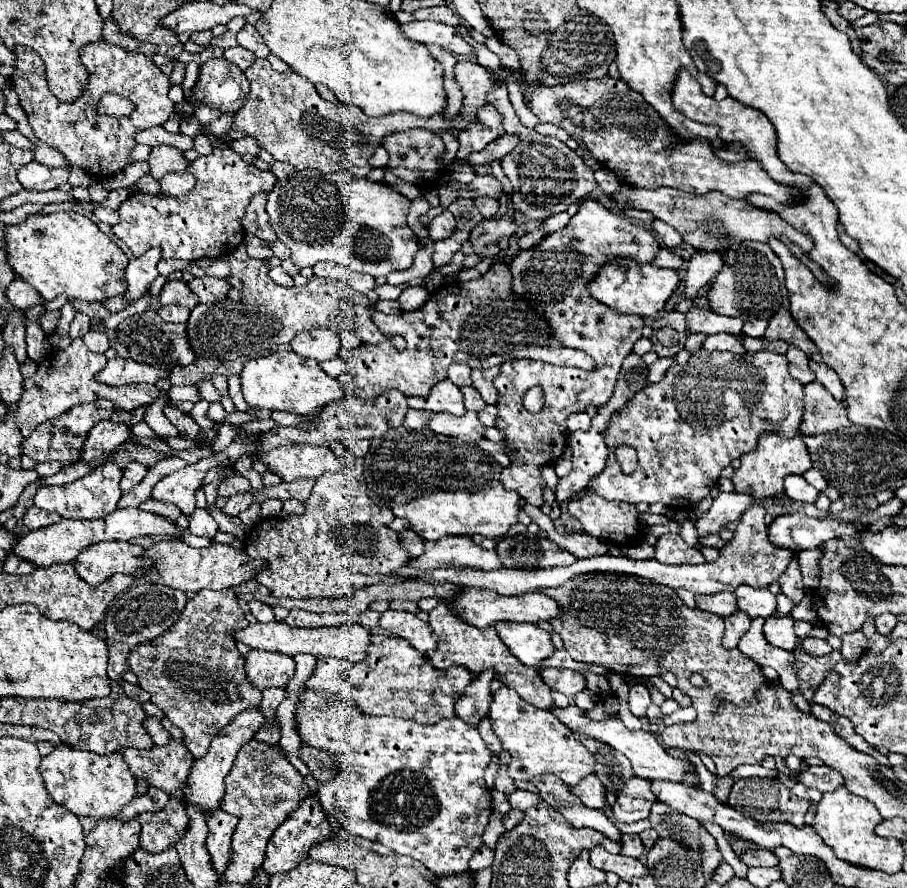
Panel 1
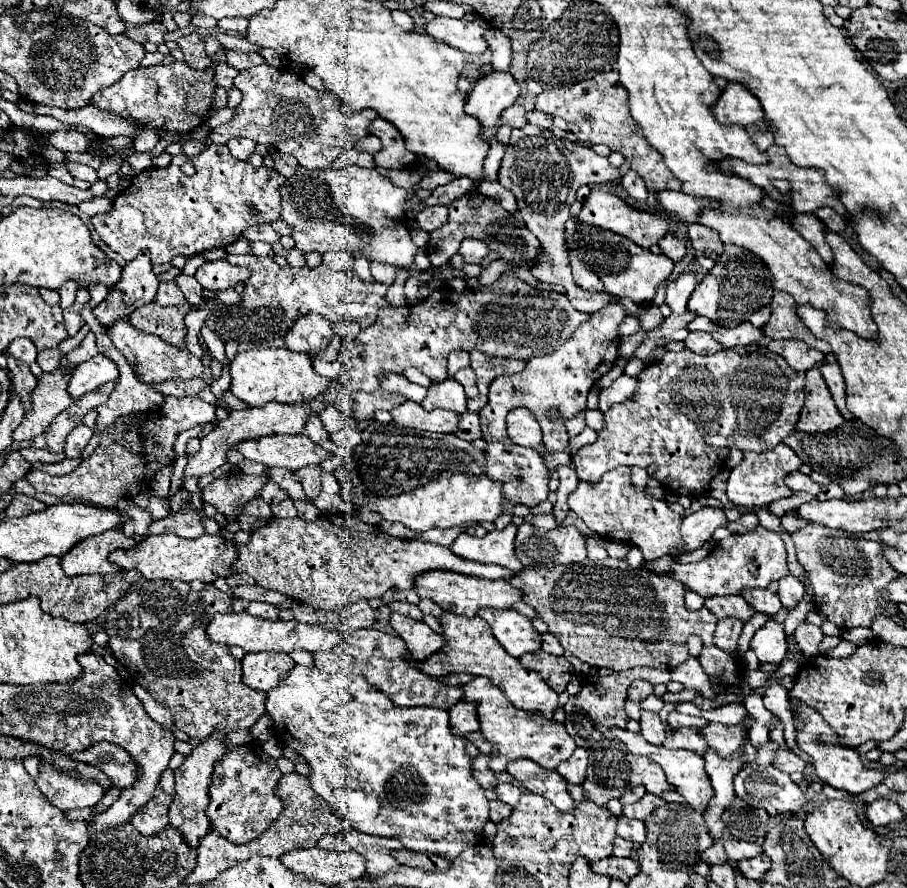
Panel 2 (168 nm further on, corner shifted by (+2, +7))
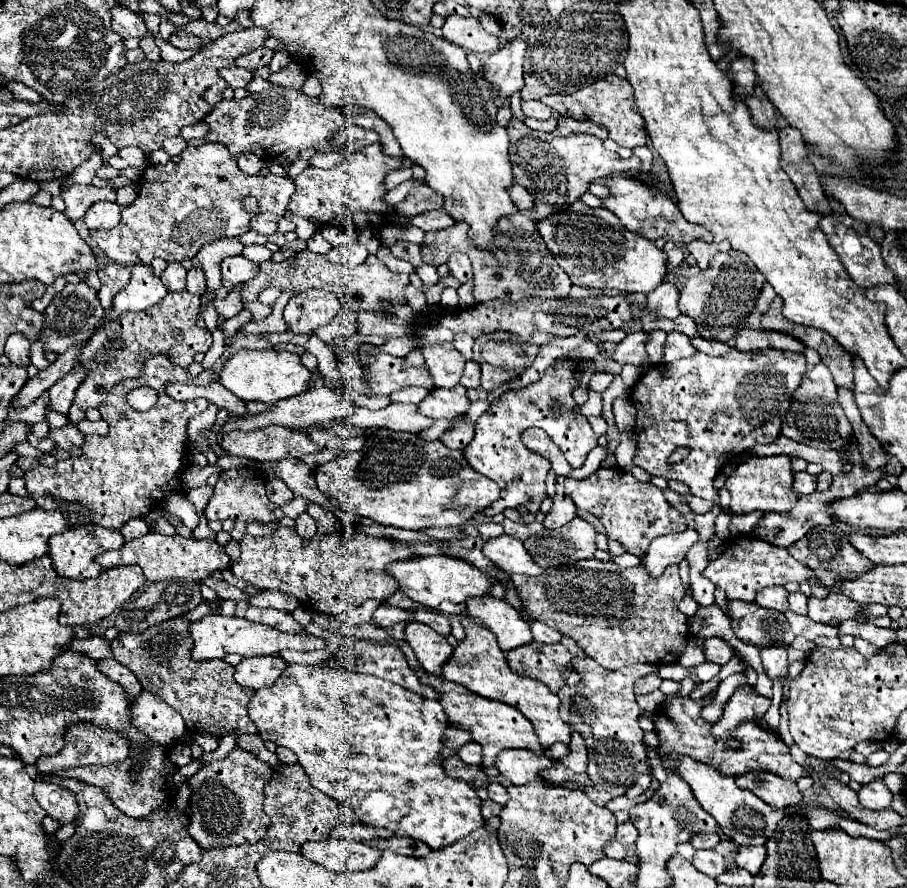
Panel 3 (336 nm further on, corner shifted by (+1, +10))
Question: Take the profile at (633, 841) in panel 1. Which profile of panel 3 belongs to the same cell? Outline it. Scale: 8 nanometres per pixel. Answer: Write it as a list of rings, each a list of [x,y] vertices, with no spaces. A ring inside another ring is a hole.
[[[610,840],[610,842],[606,844],[604,852],[606,852],[606,856],[616,858],[616,860],[624,860],[624,858],[626,858],[626,848],[624,848],[618,840]]]

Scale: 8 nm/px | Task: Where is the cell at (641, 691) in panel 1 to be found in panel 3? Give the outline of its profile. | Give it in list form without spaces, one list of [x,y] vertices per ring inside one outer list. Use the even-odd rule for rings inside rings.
[[[648,674],[648,676],[644,676],[644,678],[638,678],[638,680],[634,682],[634,694],[636,694],[636,696],[638,696],[638,694],[648,694],[648,692],[656,690],[656,688],[660,686],[660,682],[662,682],[662,678],[660,678],[658,674]]]

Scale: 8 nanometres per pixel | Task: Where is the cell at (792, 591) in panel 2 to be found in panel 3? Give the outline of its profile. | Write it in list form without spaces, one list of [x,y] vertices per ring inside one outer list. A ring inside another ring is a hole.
[[[800,590],[798,592],[790,592],[788,594],[788,604],[790,604],[790,610],[796,612],[796,614],[806,614],[806,594],[802,594]]]

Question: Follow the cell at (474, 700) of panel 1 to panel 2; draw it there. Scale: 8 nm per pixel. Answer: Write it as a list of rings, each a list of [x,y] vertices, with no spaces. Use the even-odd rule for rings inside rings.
[[[459,701],[449,709],[449,725],[451,725],[451,733],[453,735],[467,735],[471,731],[479,731],[479,721],[475,717],[475,705]]]

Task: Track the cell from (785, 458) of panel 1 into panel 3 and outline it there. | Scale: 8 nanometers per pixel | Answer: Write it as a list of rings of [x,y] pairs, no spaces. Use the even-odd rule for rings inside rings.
[[[768,456],[768,458],[748,458],[738,464],[738,468],[728,476],[726,490],[732,494],[730,508],[734,514],[748,514],[754,510],[762,512],[788,512],[794,508],[798,494],[792,492],[792,460],[790,456]]]

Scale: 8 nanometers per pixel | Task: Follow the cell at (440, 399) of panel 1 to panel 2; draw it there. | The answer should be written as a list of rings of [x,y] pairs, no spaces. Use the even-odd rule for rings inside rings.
[[[445,379],[443,383],[433,383],[429,387],[427,397],[421,401],[421,407],[425,411],[431,409],[447,409],[453,413],[467,411],[467,397],[463,391],[463,385],[459,385],[455,379]]]

